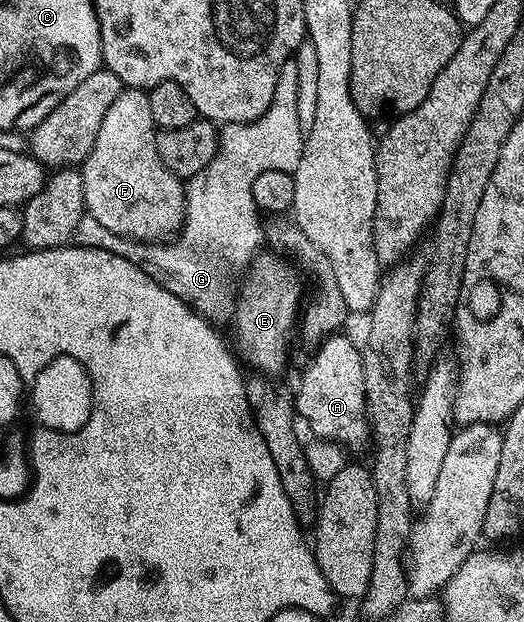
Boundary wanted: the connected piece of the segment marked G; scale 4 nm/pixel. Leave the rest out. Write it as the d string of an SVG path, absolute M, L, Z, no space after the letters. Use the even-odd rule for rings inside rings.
M290 59L280 66L276 90L265 114L247 124L221 125L218 152L212 162L208 162L200 174L185 181L186 217L180 235L173 242L129 240L112 234L112 230L100 226L96 218L84 214L74 231L73 243L79 248L120 254L120 258L128 258L132 266L140 266L148 278L190 305L203 320L229 321L238 303L240 277L263 247L263 217L252 198L252 182L256 182L264 170L284 170L292 174L296 166L300 166L304 133L300 130L296 107L296 85L296 62Z

